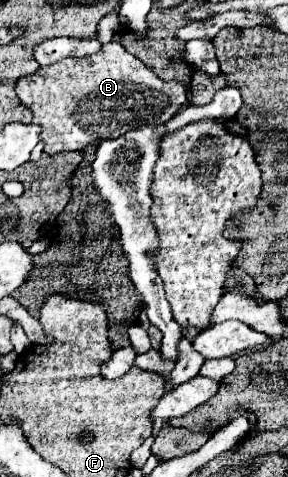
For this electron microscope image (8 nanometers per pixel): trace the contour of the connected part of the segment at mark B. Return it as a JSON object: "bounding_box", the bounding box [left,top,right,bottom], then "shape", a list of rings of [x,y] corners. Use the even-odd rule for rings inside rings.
{"bounding_box":[16,41,188,155],"shape":[[[118,41],[102,45],[98,55],[104,55],[98,59],[98,63],[96,55],[88,59],[66,59],[48,67],[40,67],[34,75],[26,75],[16,81],[16,93],[20,101],[32,109],[34,123],[42,127],[40,139],[44,141],[44,151],[48,155],[60,151],[82,151],[86,145],[98,147],[104,139],[116,139],[134,127],[142,127],[148,123],[166,123],[188,101],[182,83],[158,79],[154,71],[150,71],[138,57],[128,53]]]}

